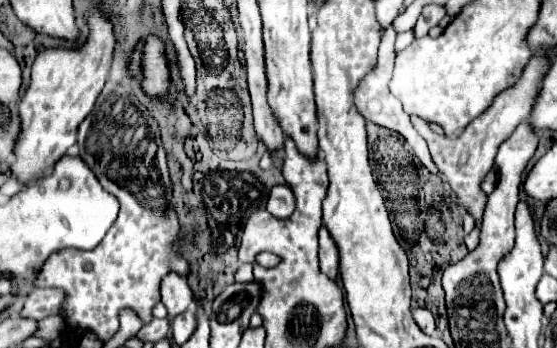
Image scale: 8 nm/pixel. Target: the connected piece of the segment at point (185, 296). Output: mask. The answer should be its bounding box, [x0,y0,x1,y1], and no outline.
[161,273,193,321]

